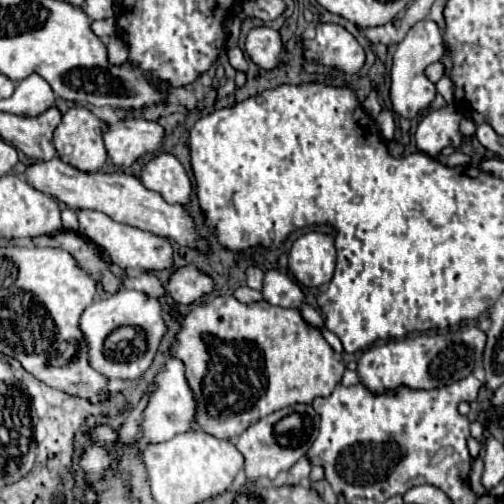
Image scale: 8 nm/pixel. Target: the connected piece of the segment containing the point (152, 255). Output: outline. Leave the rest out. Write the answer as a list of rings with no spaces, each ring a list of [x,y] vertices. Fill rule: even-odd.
[[[79,211],[79,235],[87,237],[95,245],[101,245],[107,249],[107,253],[113,257],[113,261],[123,267],[125,271],[163,271],[173,265],[173,249],[171,243],[163,237],[151,235],[147,231],[123,225],[107,217],[105,213],[99,211]]]

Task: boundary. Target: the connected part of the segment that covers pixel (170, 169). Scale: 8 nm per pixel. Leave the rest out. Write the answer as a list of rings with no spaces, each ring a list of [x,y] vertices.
[[[161,153],[151,159],[141,173],[141,181],[147,189],[159,193],[167,203],[187,205],[191,199],[191,181],[177,157]]]

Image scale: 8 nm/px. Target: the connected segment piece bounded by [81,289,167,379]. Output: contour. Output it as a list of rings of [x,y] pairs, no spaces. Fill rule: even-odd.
[[[121,289],[113,295],[109,295],[107,299],[97,299],[93,305],[89,305],[83,315],[81,315],[81,331],[87,339],[87,345],[89,345],[89,359],[91,359],[91,365],[103,373],[105,377],[109,379],[135,379],[139,375],[143,375],[151,363],[153,363],[153,357],[157,353],[157,347],[161,343],[161,339],[167,335],[167,325],[165,325],[165,319],[163,319],[163,307],[161,303],[155,299],[155,297],[149,297],[149,295],[143,295],[143,291],[127,291],[127,289]],[[123,325],[131,325],[131,327],[139,327],[143,333],[145,333],[145,341],[147,341],[147,347],[145,351],[131,359],[131,361],[113,361],[105,355],[105,339],[109,337],[109,333],[117,327],[123,327]]]

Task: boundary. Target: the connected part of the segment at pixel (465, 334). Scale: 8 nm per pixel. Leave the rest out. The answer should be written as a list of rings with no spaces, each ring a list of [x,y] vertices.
[[[465,325],[459,331],[449,331],[445,335],[410,335],[371,346],[361,355],[357,373],[361,383],[377,393],[399,385],[409,385],[413,389],[445,387],[473,373],[475,359],[483,355],[483,347],[485,333],[475,325]]]

